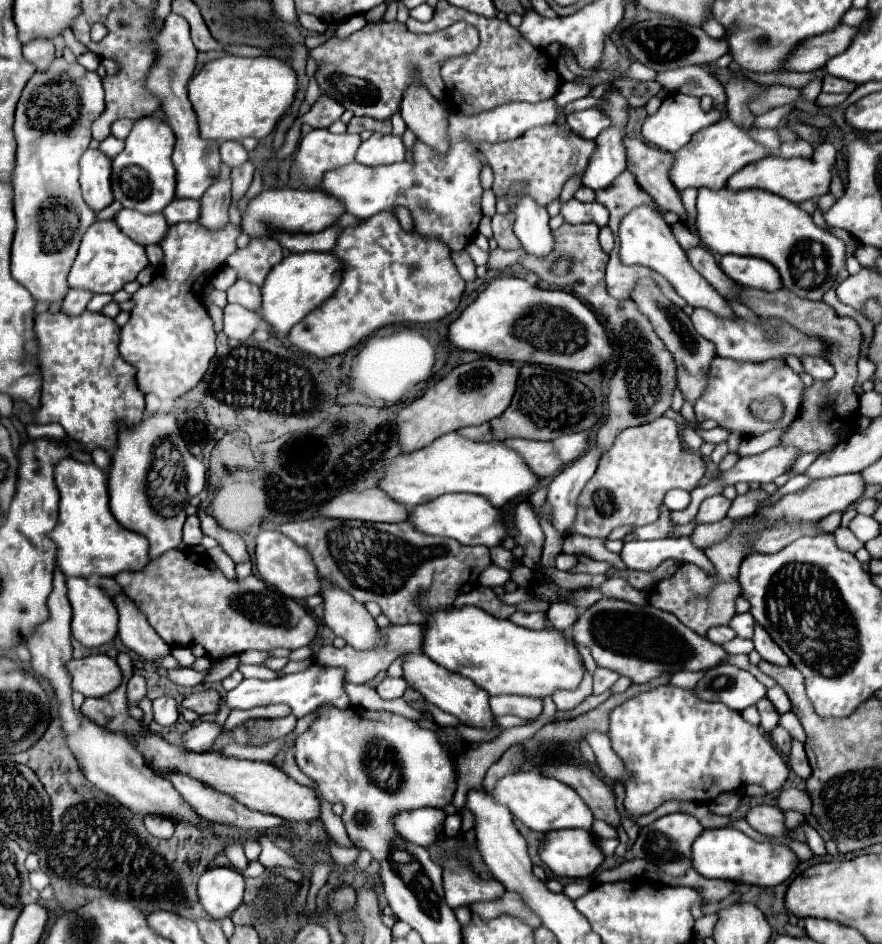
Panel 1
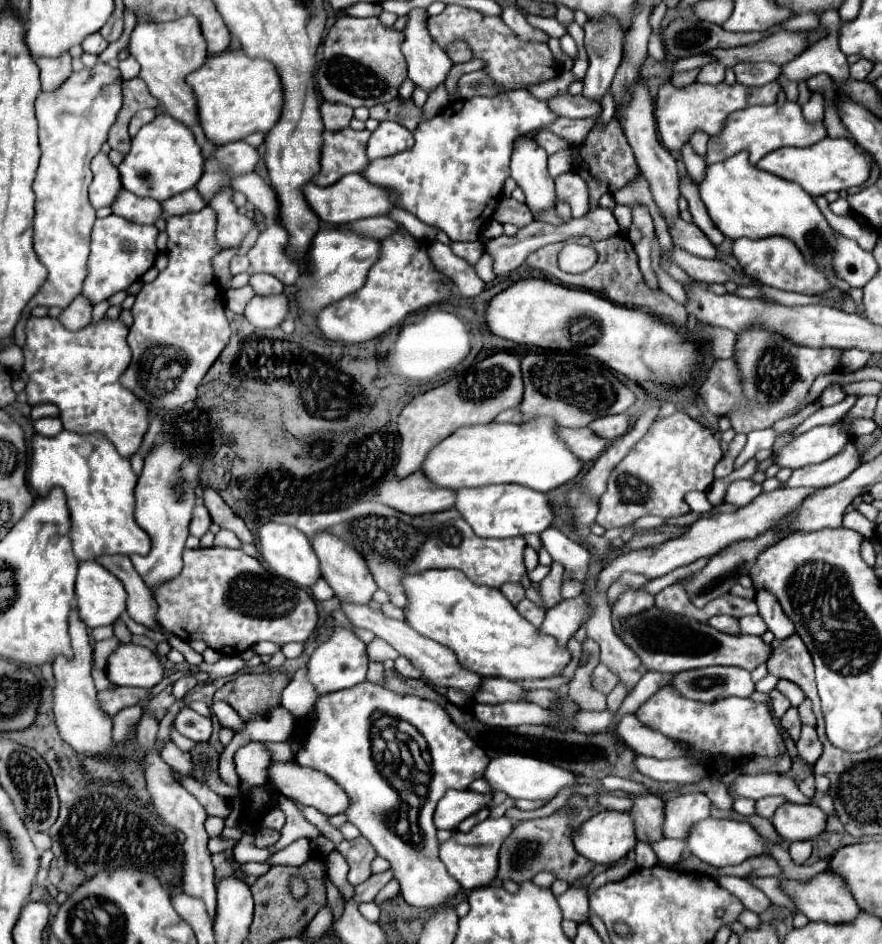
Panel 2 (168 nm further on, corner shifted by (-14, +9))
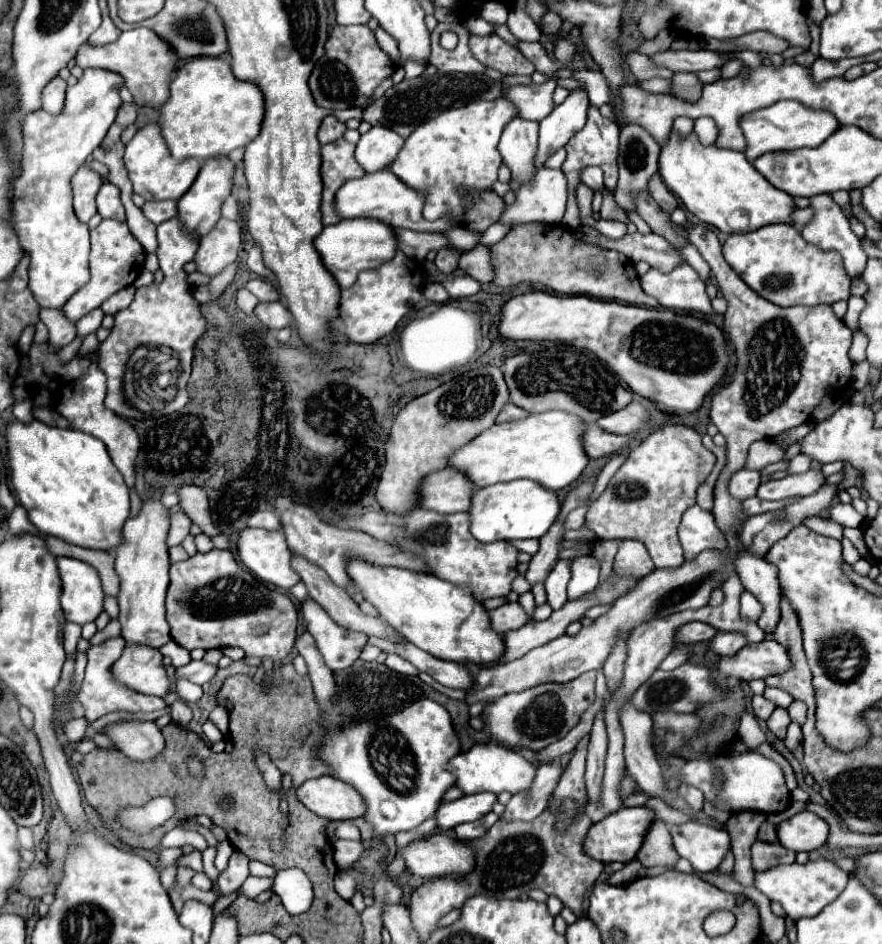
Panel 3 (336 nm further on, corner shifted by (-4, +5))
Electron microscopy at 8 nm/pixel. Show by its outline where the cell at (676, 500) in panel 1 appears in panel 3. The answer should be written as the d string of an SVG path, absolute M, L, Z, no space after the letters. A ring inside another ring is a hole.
M699 505L689 507L679 523L679 543L685 559L693 561L705 549L723 551L727 547L725 535L719 531L713 515L703 511Z

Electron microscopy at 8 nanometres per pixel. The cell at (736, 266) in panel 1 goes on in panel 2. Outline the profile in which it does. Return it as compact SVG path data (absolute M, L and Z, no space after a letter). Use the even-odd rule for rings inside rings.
M767 237L767 239L735 239L733 245L733 255L737 257L741 269L745 275L757 279L763 285L783 289L783 291L795 291L803 295L819 295L821 291L829 289L829 281L825 279L823 271L813 267L803 259L799 249L795 247L793 241L785 237Z

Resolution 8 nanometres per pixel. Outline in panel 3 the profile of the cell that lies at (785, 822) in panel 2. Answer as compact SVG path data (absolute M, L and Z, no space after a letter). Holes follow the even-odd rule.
M801 811L779 825L779 841L791 851L815 851L827 843L829 825L815 813Z

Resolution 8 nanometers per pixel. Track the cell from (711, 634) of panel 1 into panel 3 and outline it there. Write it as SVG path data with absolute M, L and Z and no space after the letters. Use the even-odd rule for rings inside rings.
M687 623L677 629L675 643L677 645L693 645L693 643L711 639L715 633L717 633L717 629L709 627L707 623Z

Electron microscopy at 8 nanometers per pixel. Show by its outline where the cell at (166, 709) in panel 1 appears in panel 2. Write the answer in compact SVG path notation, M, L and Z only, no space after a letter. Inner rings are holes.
M185 677L185 679L179 679L175 685L173 685L173 697L177 699L177 701L181 701L195 685L197 685L199 681L195 679L195 677Z

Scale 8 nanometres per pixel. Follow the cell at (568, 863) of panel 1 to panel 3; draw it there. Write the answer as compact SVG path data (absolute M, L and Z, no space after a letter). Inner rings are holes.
M621 807L619 811L607 815L589 829L585 837L585 851L589 857L601 863L609 863L609 861L629 863L635 859L637 851L641 849L641 839L645 839L645 831L649 831L649 823L653 823L655 819L657 817L649 807Z

